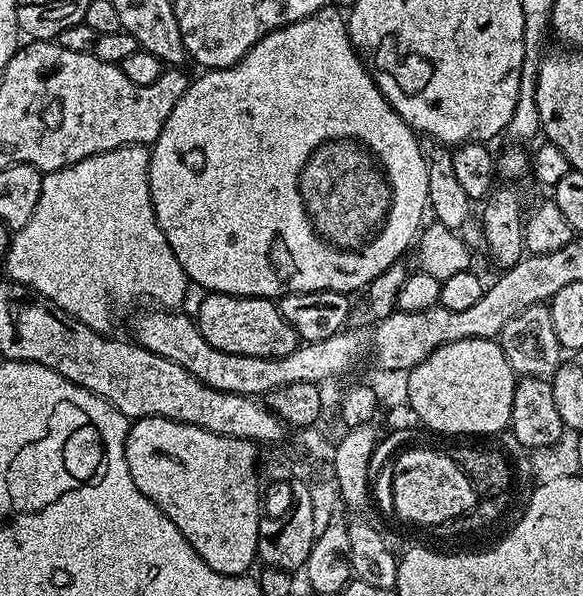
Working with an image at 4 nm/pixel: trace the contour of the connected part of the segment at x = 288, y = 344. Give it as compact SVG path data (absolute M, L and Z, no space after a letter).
M212 292L204 297L207 298L199 305L197 324L205 343L217 351L254 357L284 357L301 343L274 300Z

